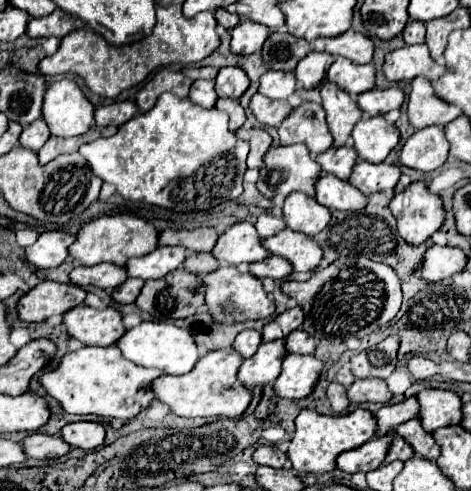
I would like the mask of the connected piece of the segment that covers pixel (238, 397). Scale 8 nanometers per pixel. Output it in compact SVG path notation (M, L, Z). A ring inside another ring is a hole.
M212 350L200 362L196 368L182 376L162 376L158 378L152 388L156 390L156 398L172 408L176 416L184 418L196 418L196 416L228 416L236 418L242 416L244 410L252 402L252 390L248 390L238 378L238 368L242 364L242 356L236 350Z

